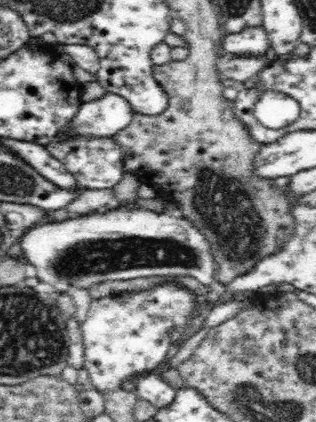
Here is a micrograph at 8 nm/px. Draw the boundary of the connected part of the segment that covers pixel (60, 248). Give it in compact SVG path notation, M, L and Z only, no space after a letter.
M120 207L109 209L104 213L95 211L86 215L79 215L75 219L62 222L41 222L33 225L23 234L21 252L29 265L37 269L37 279L41 288L51 286L56 295L70 293L73 289L89 290L93 285L106 281L131 280L152 276L193 277L202 285L209 287L215 280L217 261L213 259L211 245L207 239L188 222L172 210L157 213L141 207Z

